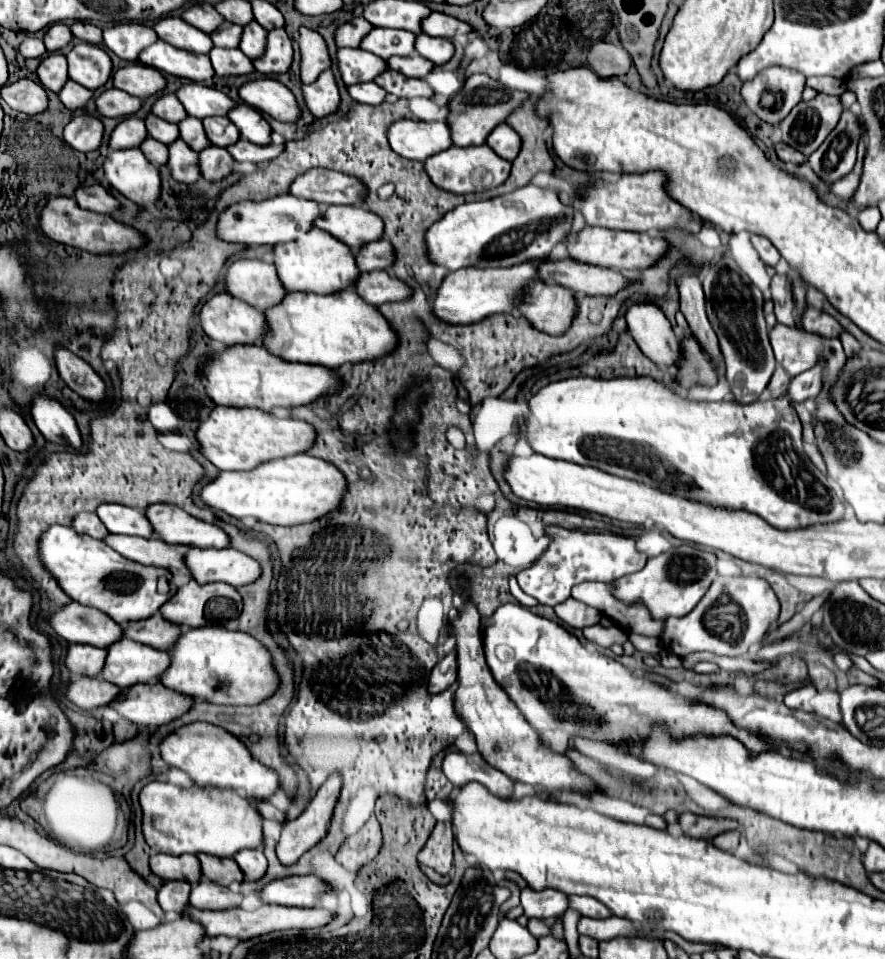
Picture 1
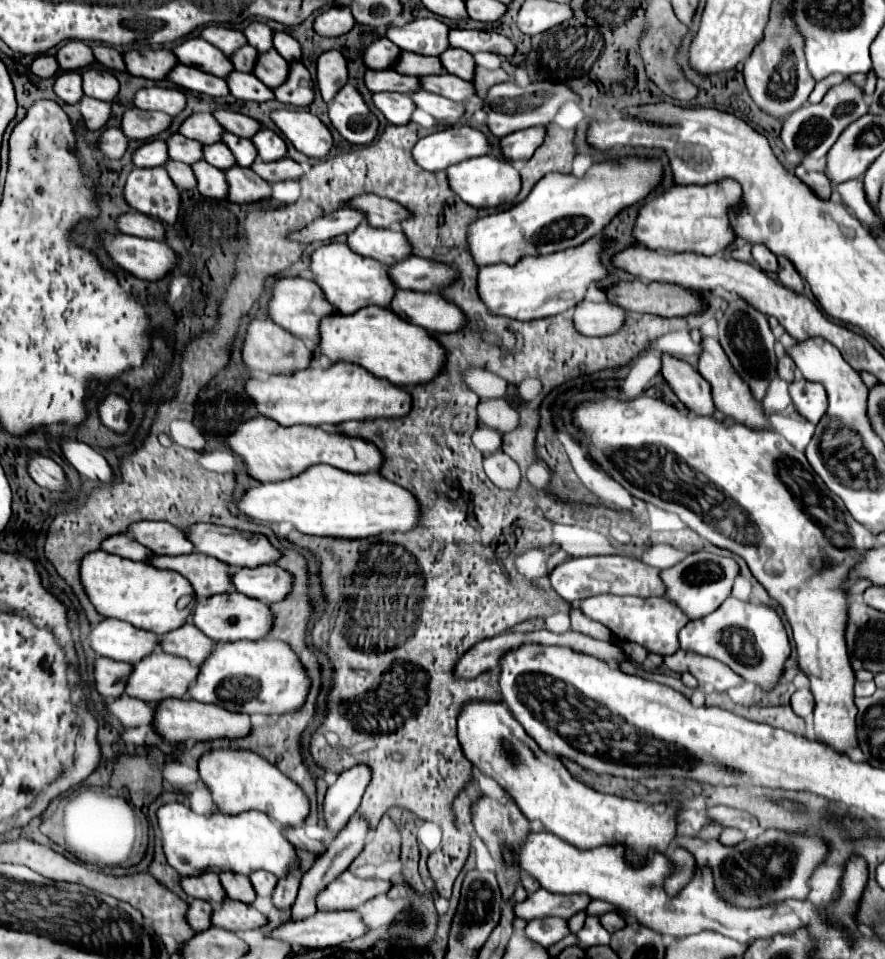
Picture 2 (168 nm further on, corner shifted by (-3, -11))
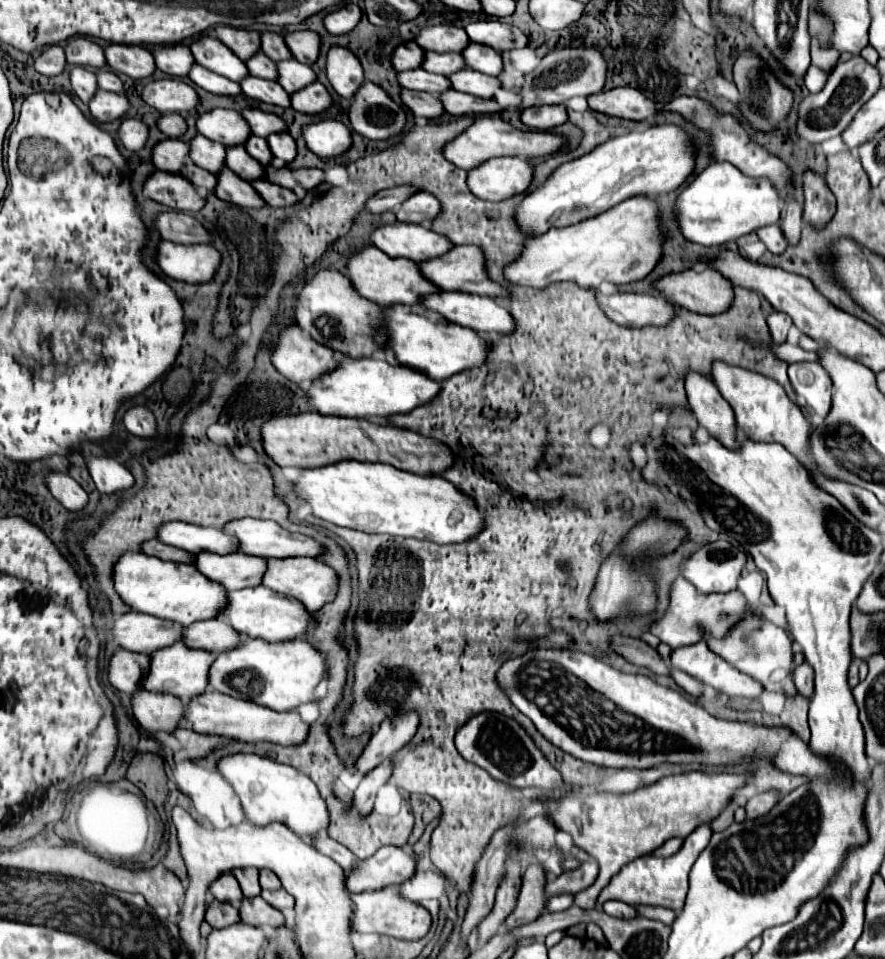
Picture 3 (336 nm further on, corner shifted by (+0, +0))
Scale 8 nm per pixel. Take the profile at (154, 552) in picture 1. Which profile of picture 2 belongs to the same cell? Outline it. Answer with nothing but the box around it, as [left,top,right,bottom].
[150,553,236,599]

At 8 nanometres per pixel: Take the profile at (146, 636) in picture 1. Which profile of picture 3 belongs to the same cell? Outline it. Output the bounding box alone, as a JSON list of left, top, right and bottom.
[181,618,241,652]

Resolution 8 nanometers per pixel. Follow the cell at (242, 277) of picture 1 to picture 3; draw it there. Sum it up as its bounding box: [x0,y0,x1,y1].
[295,270,383,358]

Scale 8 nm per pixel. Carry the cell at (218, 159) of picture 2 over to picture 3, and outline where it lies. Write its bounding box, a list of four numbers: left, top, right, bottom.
[227,146,265,180]

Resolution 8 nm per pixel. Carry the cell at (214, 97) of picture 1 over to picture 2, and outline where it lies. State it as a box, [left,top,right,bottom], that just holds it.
[214,111,262,139]

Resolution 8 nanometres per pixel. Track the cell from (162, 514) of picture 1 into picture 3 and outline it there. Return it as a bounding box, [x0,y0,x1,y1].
[223,518,323,558]

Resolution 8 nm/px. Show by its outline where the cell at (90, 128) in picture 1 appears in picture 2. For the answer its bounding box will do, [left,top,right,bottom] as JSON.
[100,129,130,159]

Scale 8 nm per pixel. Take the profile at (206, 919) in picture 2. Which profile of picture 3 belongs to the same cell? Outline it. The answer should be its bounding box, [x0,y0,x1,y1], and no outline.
[205,900,239,928]

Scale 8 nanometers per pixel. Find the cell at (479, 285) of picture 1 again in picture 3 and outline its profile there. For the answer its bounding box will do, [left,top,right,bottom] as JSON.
[503,196,661,290]

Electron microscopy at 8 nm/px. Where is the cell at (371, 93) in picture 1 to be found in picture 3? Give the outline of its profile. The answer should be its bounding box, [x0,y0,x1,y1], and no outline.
[401,88,443,118]

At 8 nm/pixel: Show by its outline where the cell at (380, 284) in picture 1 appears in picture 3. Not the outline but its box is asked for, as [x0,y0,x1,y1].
[419,292,515,334]

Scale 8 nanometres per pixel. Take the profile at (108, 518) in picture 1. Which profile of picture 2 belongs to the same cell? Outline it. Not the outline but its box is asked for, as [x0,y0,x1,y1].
[134,521,196,555]

